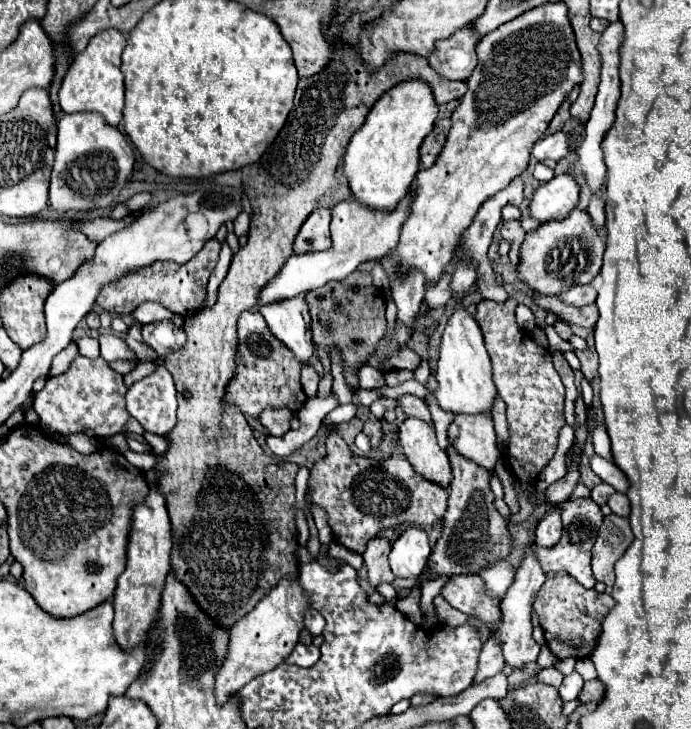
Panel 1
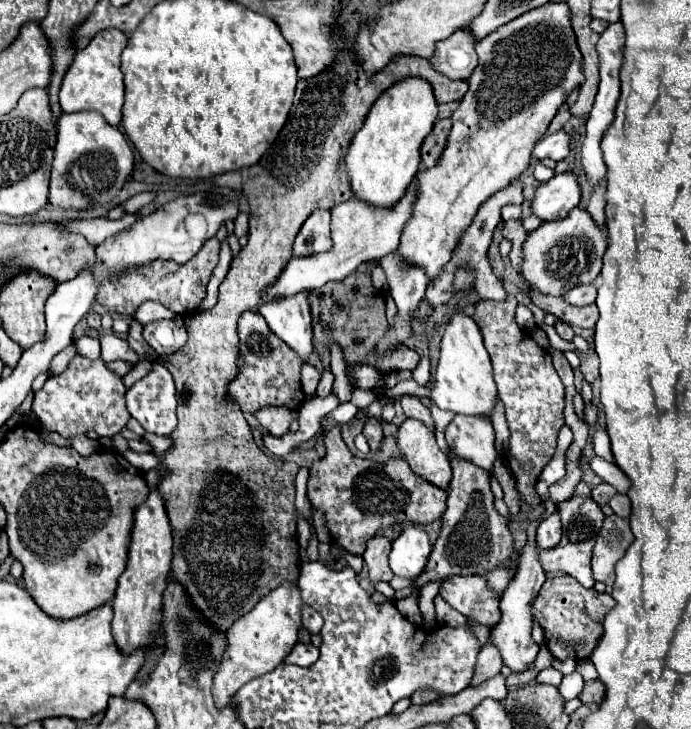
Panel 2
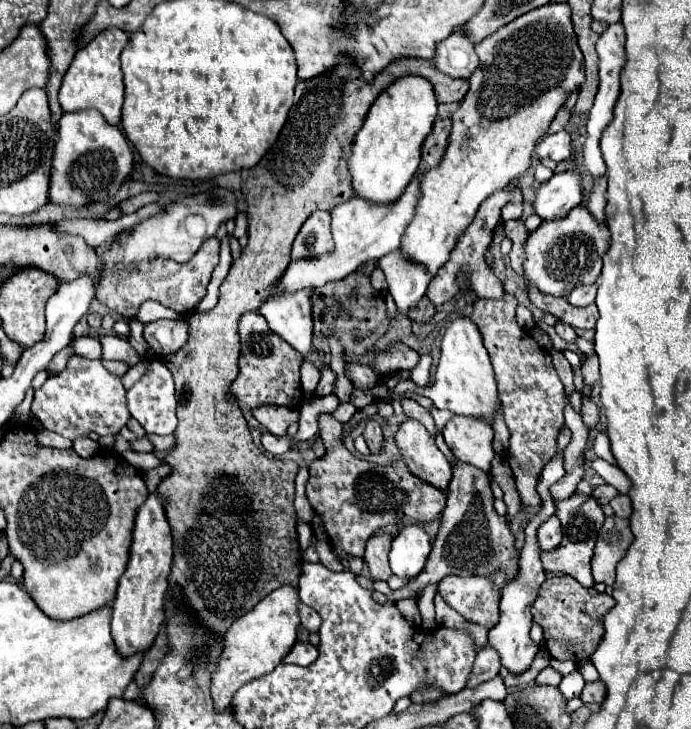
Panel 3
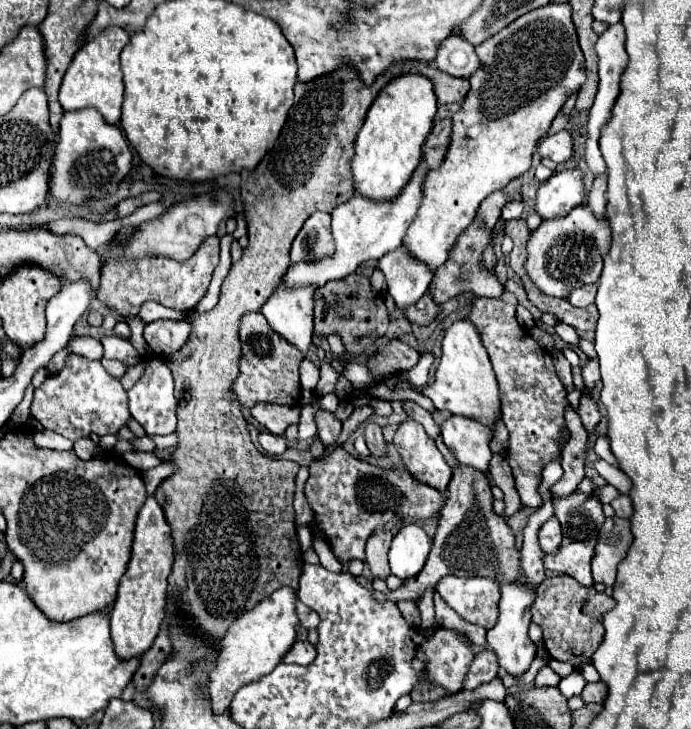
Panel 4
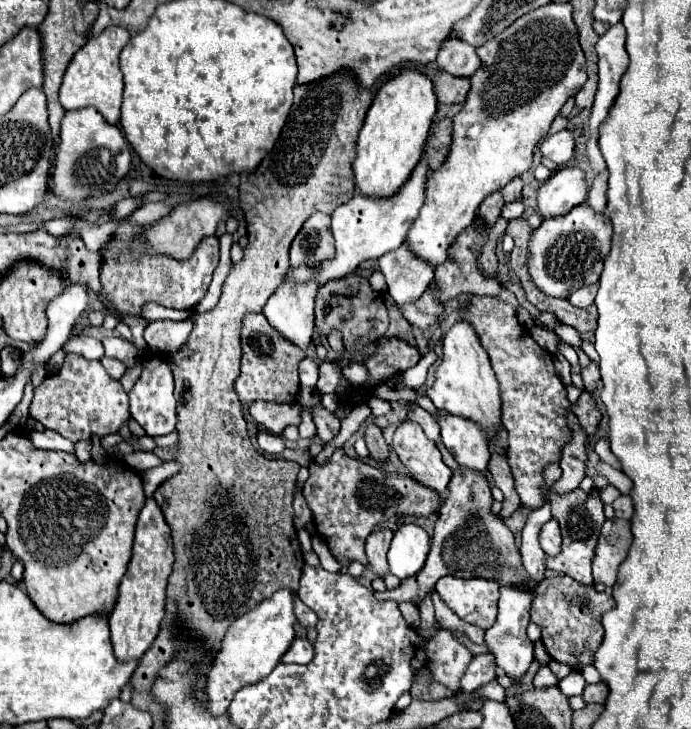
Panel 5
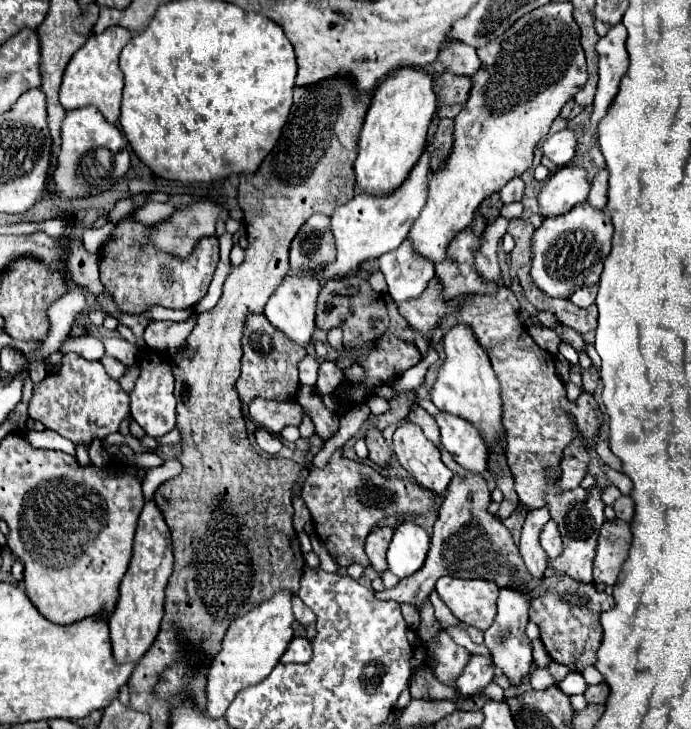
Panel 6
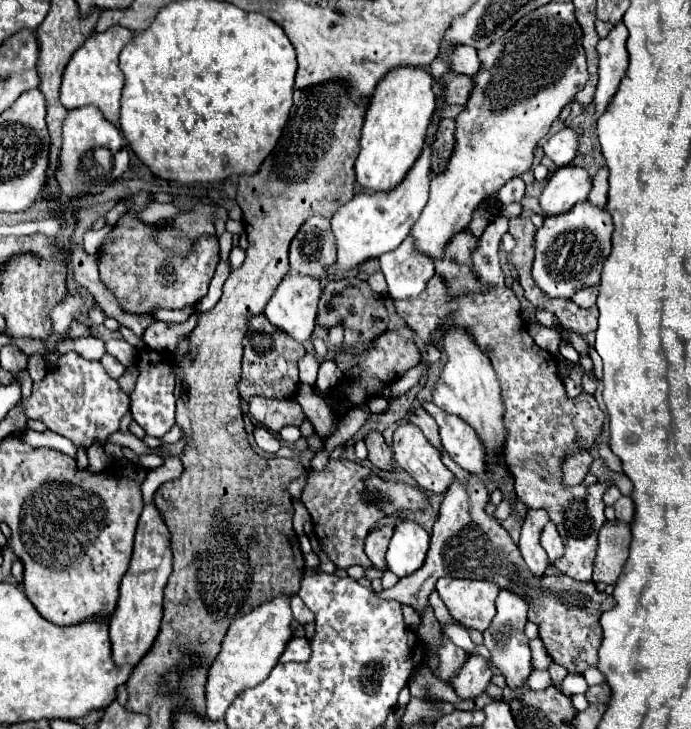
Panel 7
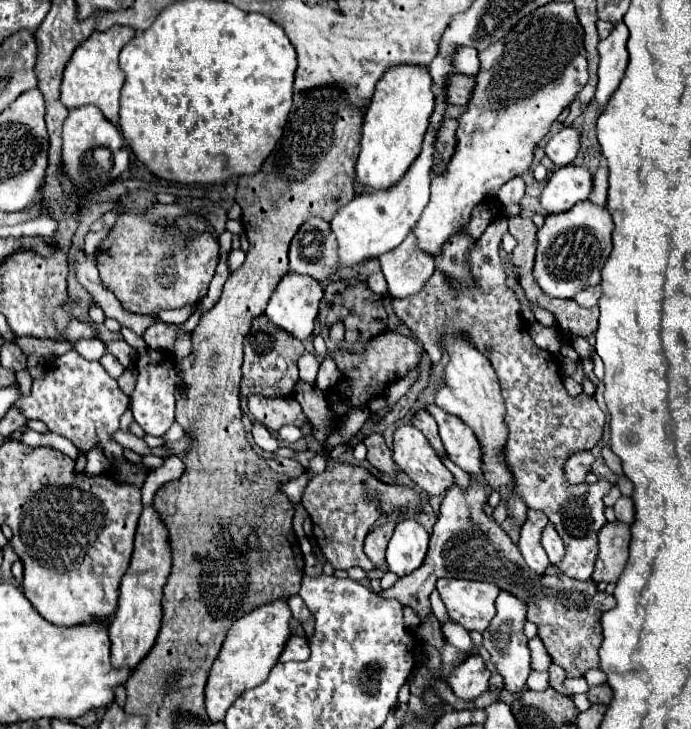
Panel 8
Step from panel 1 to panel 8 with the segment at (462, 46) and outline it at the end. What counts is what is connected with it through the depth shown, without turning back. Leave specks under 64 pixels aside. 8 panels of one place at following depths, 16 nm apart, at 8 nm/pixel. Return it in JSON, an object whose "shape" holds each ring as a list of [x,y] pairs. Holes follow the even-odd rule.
{"shape":[[[456,48],[456,52],[452,54],[452,66],[454,66],[454,72],[456,74],[468,74],[468,76],[474,76],[480,68],[480,60],[476,56],[476,50],[474,48]]]}

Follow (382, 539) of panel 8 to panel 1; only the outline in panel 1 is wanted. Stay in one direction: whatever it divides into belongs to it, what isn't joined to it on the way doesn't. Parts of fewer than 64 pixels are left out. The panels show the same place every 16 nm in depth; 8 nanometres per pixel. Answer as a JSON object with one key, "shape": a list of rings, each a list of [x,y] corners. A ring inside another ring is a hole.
{"shape":[[[372,538],[362,554],[364,564],[368,568],[368,584],[372,588],[376,588],[382,582],[392,584],[396,578],[388,566],[388,554],[390,554],[390,542],[386,538]]]}

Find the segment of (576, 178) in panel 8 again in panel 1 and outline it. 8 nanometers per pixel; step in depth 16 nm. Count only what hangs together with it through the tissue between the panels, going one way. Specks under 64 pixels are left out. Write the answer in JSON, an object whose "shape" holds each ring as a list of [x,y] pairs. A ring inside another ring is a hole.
{"shape":[[[558,174],[550,182],[540,184],[528,206],[530,218],[540,224],[552,220],[564,220],[578,202],[578,184],[572,174]]]}

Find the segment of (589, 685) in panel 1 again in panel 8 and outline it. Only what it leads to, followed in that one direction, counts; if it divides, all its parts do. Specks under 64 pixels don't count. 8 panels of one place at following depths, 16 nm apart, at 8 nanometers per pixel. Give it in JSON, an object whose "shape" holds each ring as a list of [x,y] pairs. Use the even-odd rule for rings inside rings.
{"shape":[[[600,684],[600,686],[592,686],[588,690],[588,700],[592,704],[608,704],[612,698],[612,688],[608,684]]]}

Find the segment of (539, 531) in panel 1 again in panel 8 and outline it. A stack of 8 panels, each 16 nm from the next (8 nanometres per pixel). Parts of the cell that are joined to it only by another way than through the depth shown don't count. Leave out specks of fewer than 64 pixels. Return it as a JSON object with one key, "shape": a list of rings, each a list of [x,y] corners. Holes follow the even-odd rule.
{"shape":[[[548,524],[542,532],[542,546],[550,558],[552,564],[556,564],[562,556],[564,556],[564,544],[562,544],[562,538],[558,536],[554,524]]]}

